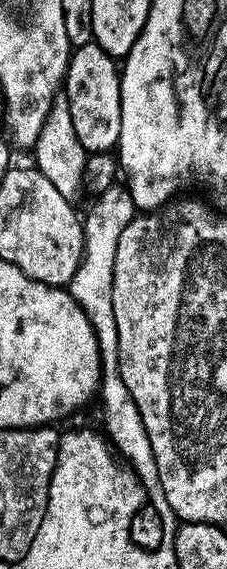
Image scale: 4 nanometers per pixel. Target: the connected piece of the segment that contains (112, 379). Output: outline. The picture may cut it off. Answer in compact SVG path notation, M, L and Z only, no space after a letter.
M115 183L98 195L97 201L83 218L84 252L83 262L74 273L73 280L68 283L67 292L71 295L72 301L77 302L79 308L86 313L88 325L94 328L96 338L96 349L99 358L102 360L102 376L99 381L99 401L103 406L103 420L105 422L106 435L113 443L114 449L126 460L134 473L138 476L142 484L146 499L150 506L156 509L163 522L164 532L167 536L173 536L179 527L179 519L170 507L165 497L165 490L160 486L160 472L157 471L156 460L152 454L152 445L149 442L148 432L145 431L144 421L137 411L136 404L133 403L133 396L129 393L129 388L125 387L125 382L119 375L119 349L117 348L117 322L113 315L113 265L116 259L117 244L128 224L137 216L135 201L128 188L120 183Z

